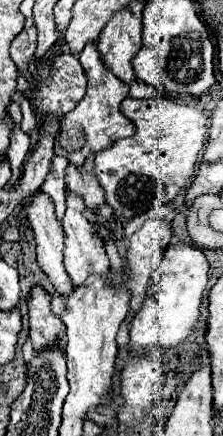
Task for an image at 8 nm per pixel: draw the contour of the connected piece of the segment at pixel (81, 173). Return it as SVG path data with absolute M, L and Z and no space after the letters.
M89 155L85 159L83 167L77 167L77 165L69 163L69 167L65 169L65 181L67 181L67 189L83 195L87 209L93 211L95 207L105 203L103 189L99 187L97 175L93 171L93 155Z

